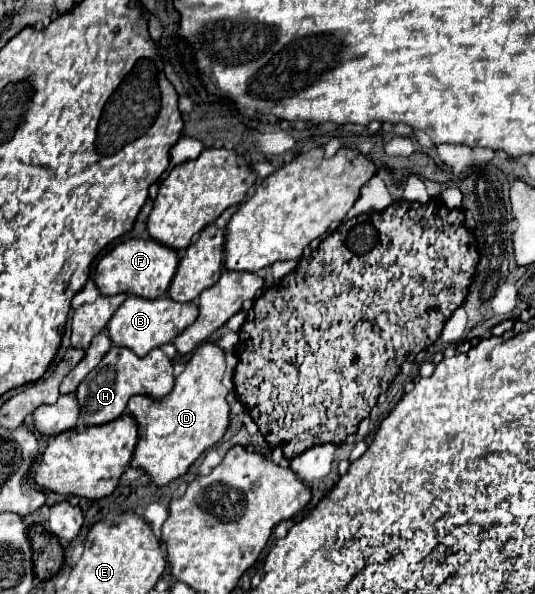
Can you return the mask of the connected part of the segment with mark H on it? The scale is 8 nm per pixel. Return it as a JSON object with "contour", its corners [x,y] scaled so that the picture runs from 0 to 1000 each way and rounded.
{"contour":[[[209,582],[206,593],[191,603],[191,609],[150,643],[142,657],[142,670],[150,680],[150,710],[164,717],[187,717],[198,714],[236,694],[236,680],[247,667],[284,667],[284,670],[307,670],[318,663],[325,650],[321,633],[321,606],[299,589],[284,589],[277,599],[262,603],[239,586]]]}

